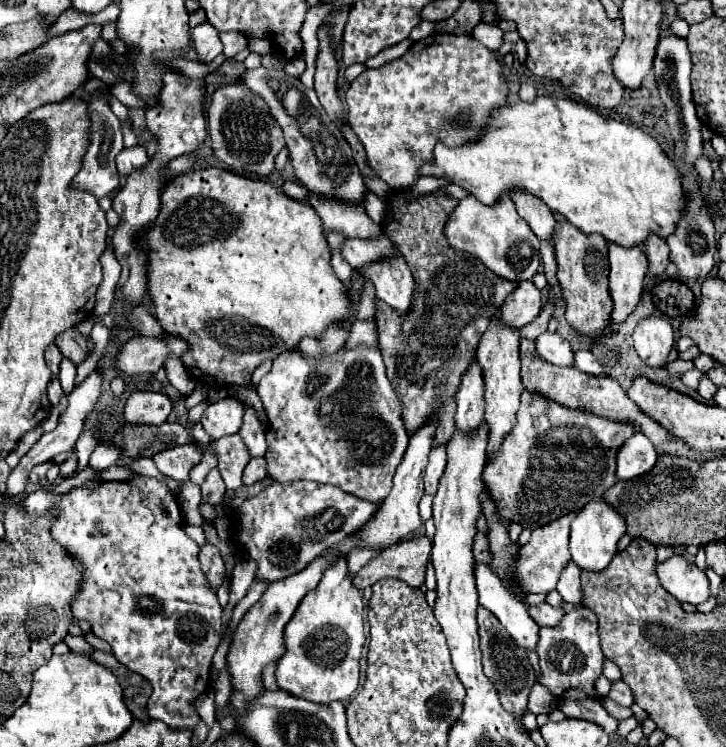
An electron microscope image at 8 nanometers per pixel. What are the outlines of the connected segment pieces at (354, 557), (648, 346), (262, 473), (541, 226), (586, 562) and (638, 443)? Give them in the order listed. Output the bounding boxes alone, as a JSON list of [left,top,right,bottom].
[[347,549,378,576],[633,317,673,367],[242,457,267,485],[509,191,557,245],[569,499,625,571],[617,433,659,481]]

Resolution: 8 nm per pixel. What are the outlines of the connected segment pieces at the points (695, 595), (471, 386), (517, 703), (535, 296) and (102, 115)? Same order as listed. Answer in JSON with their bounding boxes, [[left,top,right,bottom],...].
[[655,555,709,605],[457,361,483,433],[477,607,535,719],[501,281,541,329],[73,97,123,199]]

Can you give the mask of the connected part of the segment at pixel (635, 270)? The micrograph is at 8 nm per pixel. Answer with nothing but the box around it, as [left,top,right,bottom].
[609,243,647,327]

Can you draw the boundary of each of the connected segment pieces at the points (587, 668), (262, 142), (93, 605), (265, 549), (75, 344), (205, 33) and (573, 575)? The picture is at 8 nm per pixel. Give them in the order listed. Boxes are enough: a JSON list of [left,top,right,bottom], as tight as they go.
[[537,607,605,701],[207,85,285,177],[23,475,223,731],[233,481,377,583],[55,329,87,365],[191,21,223,63],[557,561,581,605]]

